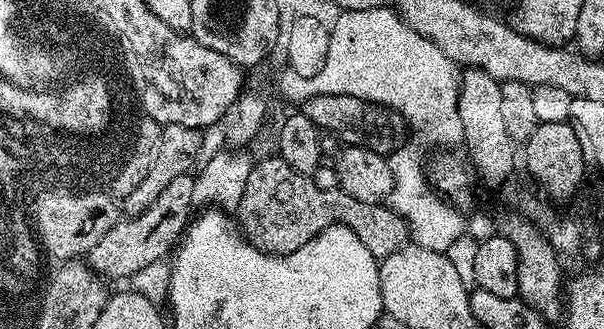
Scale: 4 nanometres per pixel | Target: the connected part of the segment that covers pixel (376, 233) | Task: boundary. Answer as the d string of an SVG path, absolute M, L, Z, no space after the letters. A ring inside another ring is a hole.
M278 156L265 158L259 163L256 161L252 165L245 183L245 192L241 195L237 225L243 231L244 238L266 254L297 252L297 248L312 245L318 239L315 237L318 234L320 237L330 226L338 225L348 226L350 230L357 232L357 240L361 240L361 244L365 244L365 248L369 248L369 252L373 252L376 260L388 258L390 254L397 252L409 242L407 222L399 214L396 214L390 205L361 204L361 200L353 200L353 196L349 196L341 189L325 191L317 188L317 184L312 182L308 175L289 168L289 164L285 164L285 160Z

